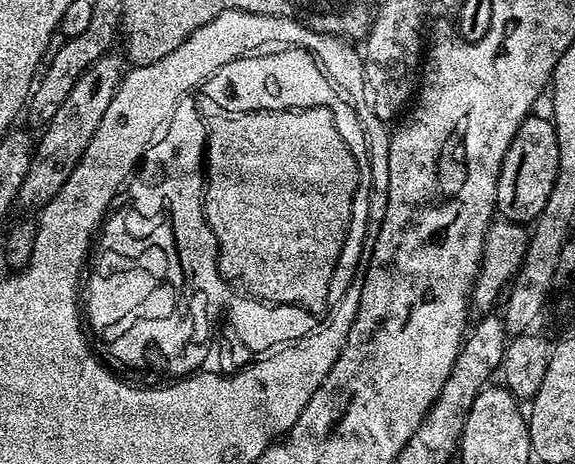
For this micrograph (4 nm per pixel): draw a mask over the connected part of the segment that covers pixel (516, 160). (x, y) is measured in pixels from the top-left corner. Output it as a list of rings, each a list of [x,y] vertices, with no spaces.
[[[546,115],[526,116],[505,150],[505,158],[499,167],[497,178],[497,198],[495,206],[498,215],[514,224],[530,225],[545,210],[549,194],[555,189],[555,179],[559,176],[559,147],[554,123]]]

